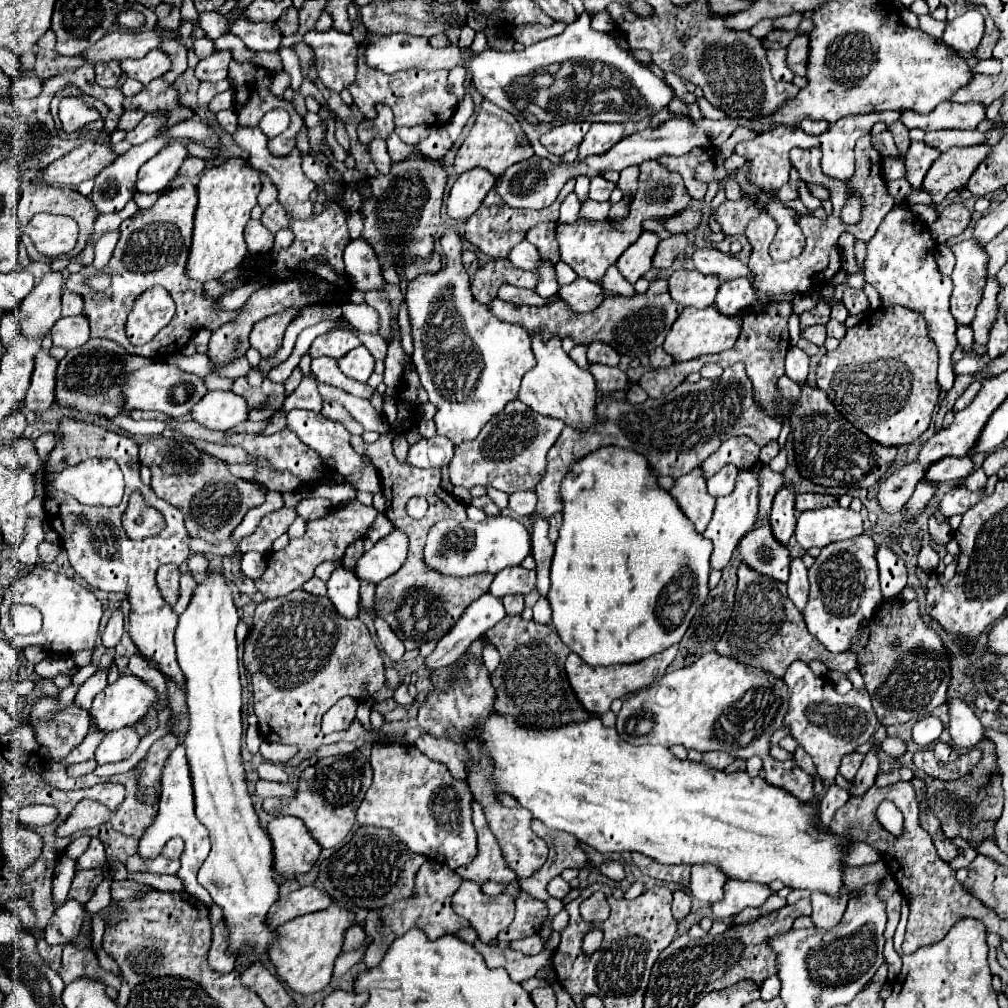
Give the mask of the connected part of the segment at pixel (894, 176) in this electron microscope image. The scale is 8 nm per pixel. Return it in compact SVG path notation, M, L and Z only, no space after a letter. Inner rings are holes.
M883 162L881 172L883 172L885 180L899 180L899 178L905 178L907 168L903 162Z

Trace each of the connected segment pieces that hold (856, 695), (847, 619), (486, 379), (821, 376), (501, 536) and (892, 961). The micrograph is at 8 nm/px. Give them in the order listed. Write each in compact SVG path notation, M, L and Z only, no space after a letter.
M793 662L785 672L785 682L789 686L789 714L785 724L791 728L791 736L807 750L817 766L817 774L823 780L825 790L835 782L839 762L845 754L853 752L859 744L869 742L879 726L873 712L871 698L865 688L853 688L849 694L841 696L835 692L829 678L815 676L805 662Z
M859 534L855 538L825 546L809 568L811 594L809 606L803 612L805 624L811 634L817 636L817 640L831 652L847 652L851 640L857 638L859 624L865 618L871 618L883 600L875 552L877 544L873 538Z
M445 230L439 244L447 258L445 268L437 274L417 276L409 282L405 298L413 326L413 366L429 394L429 402L437 408L433 418L437 434L447 436L457 446L477 438L489 418L517 398L521 378L533 368L535 356L527 330L519 324L499 322L485 304L473 298L469 276L461 262L459 232Z
M887 306L887 308L879 308L875 312L869 312L867 316L861 318L861 322L853 328L847 330L847 334L841 338L839 346L831 352L827 352L821 362L819 362L819 368L817 368L817 388L823 390L827 394L827 398L837 406L837 410L853 424L857 426L859 430L863 430L865 434L869 434L869 438L873 438L875 442L883 444L883 446L901 446L901 444L911 444L913 440L917 440L929 426L931 422L931 416L935 412L935 406L937 406L937 400L939 400L939 384L937 384L937 348L933 346L933 340L929 338L927 334L927 322L925 318L919 314L919 312L913 312L909 308L903 308L903 306Z
M497 516L485 522L457 522L441 520L437 522L427 536L425 544L425 562L431 568L443 570L453 576L469 576L477 572L501 572L503 568L517 566L531 552L531 534L529 530L511 516Z
M887 940L884 946L885 962L888 965L887 979L893 981L899 974L902 968L902 960L894 949L893 940Z

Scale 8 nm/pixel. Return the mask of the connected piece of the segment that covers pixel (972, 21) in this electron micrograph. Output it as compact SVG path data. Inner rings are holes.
M967 10L963 16L947 22L943 42L961 54L977 50L983 36L983 16L979 10Z

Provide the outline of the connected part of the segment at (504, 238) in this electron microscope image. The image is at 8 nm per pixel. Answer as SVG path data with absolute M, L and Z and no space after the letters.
M571 178L559 198L553 202L553 206L545 208L545 210L517 210L517 208L511 208L511 206L505 206L505 202L501 202L501 198L497 198L497 192L489 192L485 196L485 200L481 202L481 208L477 208L477 212L473 214L473 218L469 218L465 222L465 236L485 254L493 256L493 258L507 258L509 252L513 250L513 246L517 246L521 240L523 240L523 234L533 228L535 224L539 222L555 222L559 220L559 206L561 202L565 200L565 196L569 196L575 188L575 180Z

